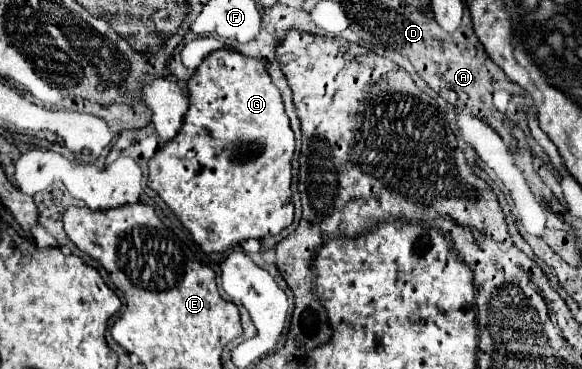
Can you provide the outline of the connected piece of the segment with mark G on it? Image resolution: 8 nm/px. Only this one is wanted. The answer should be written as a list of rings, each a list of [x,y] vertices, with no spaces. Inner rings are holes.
[[[229,49],[209,53],[187,81],[189,109],[175,139],[167,141],[149,163],[149,187],[167,203],[205,253],[219,253],[243,239],[279,235],[293,221],[291,159],[295,137],[283,111],[279,89],[259,59]]]

